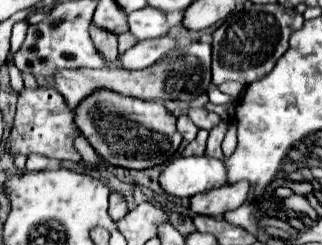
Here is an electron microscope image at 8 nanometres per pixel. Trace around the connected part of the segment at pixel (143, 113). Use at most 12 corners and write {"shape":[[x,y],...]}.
{"shape":[[98,90],[76,126],[104,162],[166,164],[182,136],[162,102]]}

